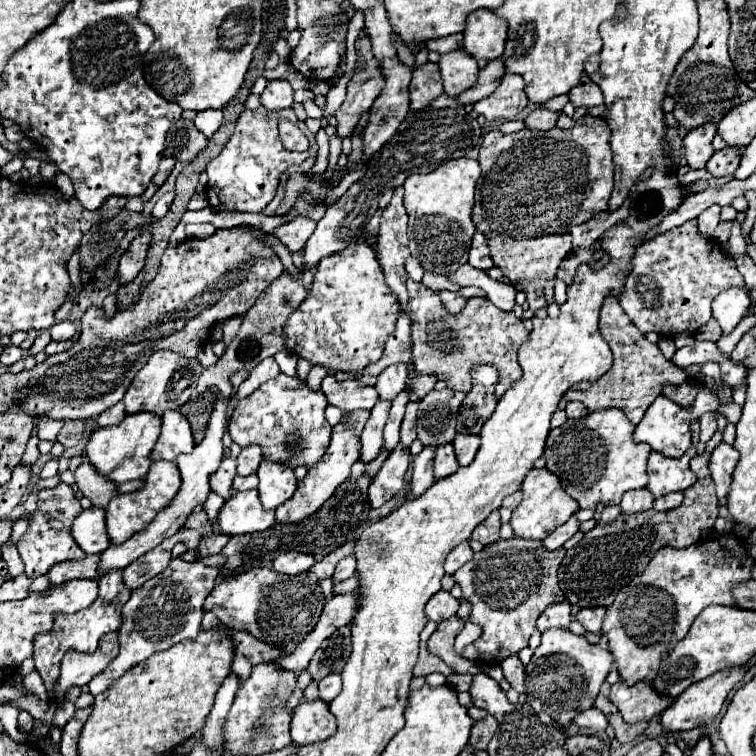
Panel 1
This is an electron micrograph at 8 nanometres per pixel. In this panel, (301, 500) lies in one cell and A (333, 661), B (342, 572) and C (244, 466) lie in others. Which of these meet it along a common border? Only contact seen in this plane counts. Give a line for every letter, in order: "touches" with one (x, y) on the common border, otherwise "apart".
A: apart
B: apart
C: apart

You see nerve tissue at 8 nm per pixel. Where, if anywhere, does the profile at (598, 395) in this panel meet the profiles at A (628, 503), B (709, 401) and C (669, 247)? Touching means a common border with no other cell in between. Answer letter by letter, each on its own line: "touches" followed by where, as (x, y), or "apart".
A: apart
B: touches (646, 409)
C: touches (628, 317)

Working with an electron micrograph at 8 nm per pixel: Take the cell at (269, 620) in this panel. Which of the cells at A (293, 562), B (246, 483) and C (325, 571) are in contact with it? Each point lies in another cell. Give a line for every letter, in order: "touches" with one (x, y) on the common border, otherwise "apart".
A: touches (285, 573)
B: apart
C: touches (312, 577)

